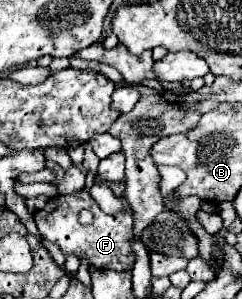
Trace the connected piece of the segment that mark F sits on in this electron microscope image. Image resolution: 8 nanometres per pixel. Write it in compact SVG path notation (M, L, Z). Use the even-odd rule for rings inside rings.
M80 190L78 194L56 196L48 200L46 208L34 213L36 226L44 240L54 242L60 246L62 254L74 254L78 258L88 260L90 266L96 266L98 270L126 270L134 264L134 254L130 250L130 236L134 228L134 216L130 212L118 212L118 214L104 214L94 198ZM82 208L92 210L94 224L82 226L78 222L78 212Z

